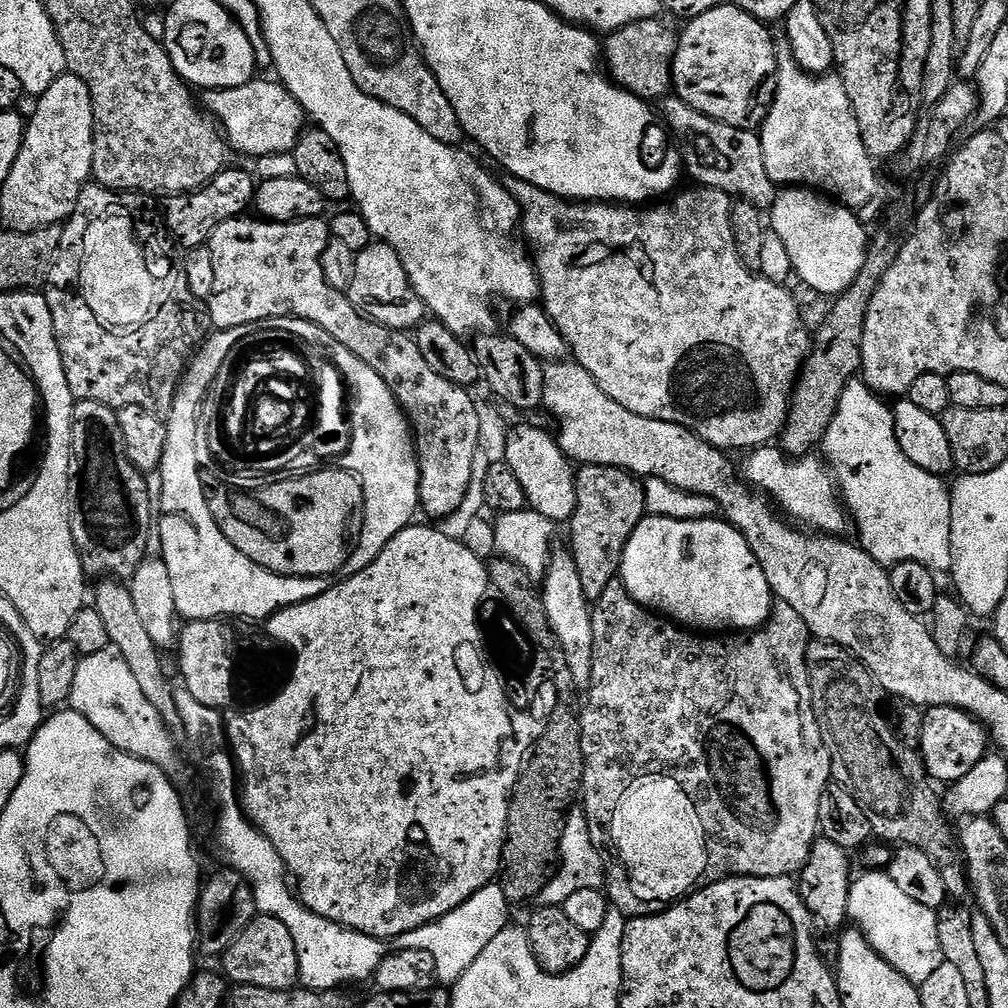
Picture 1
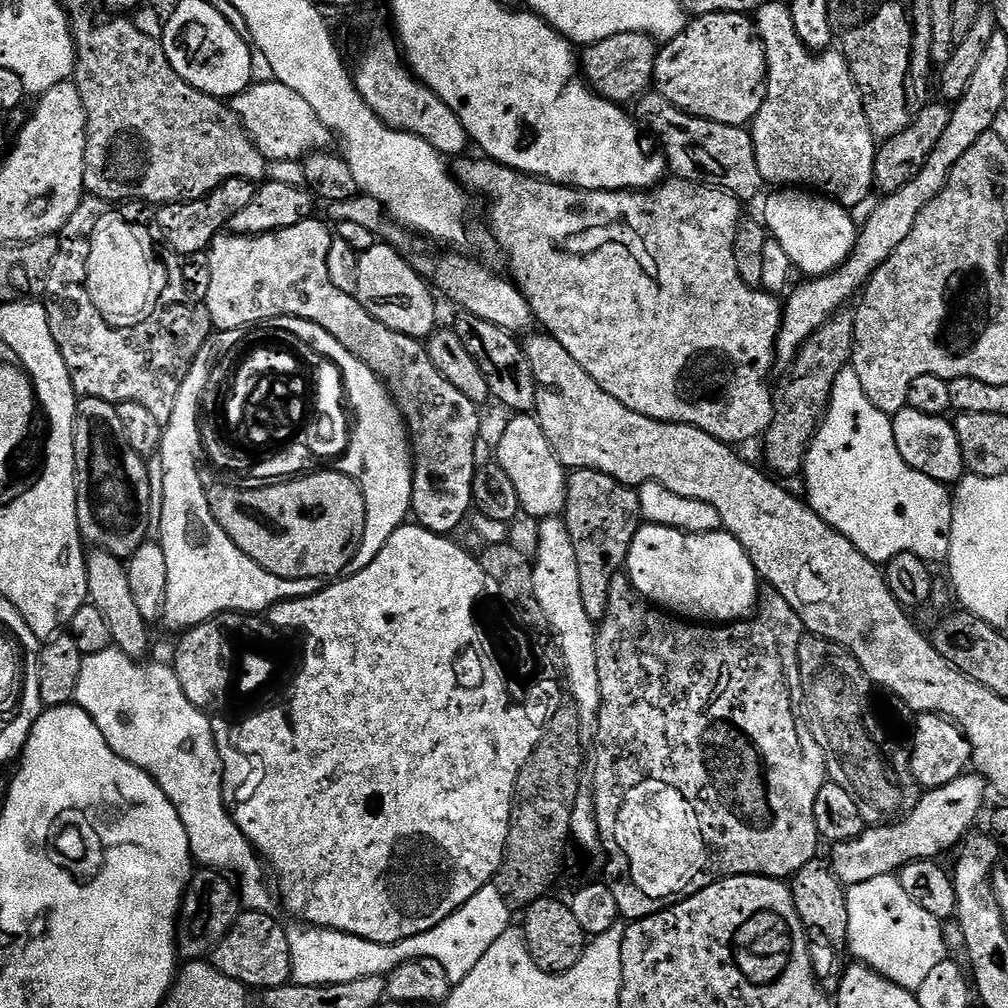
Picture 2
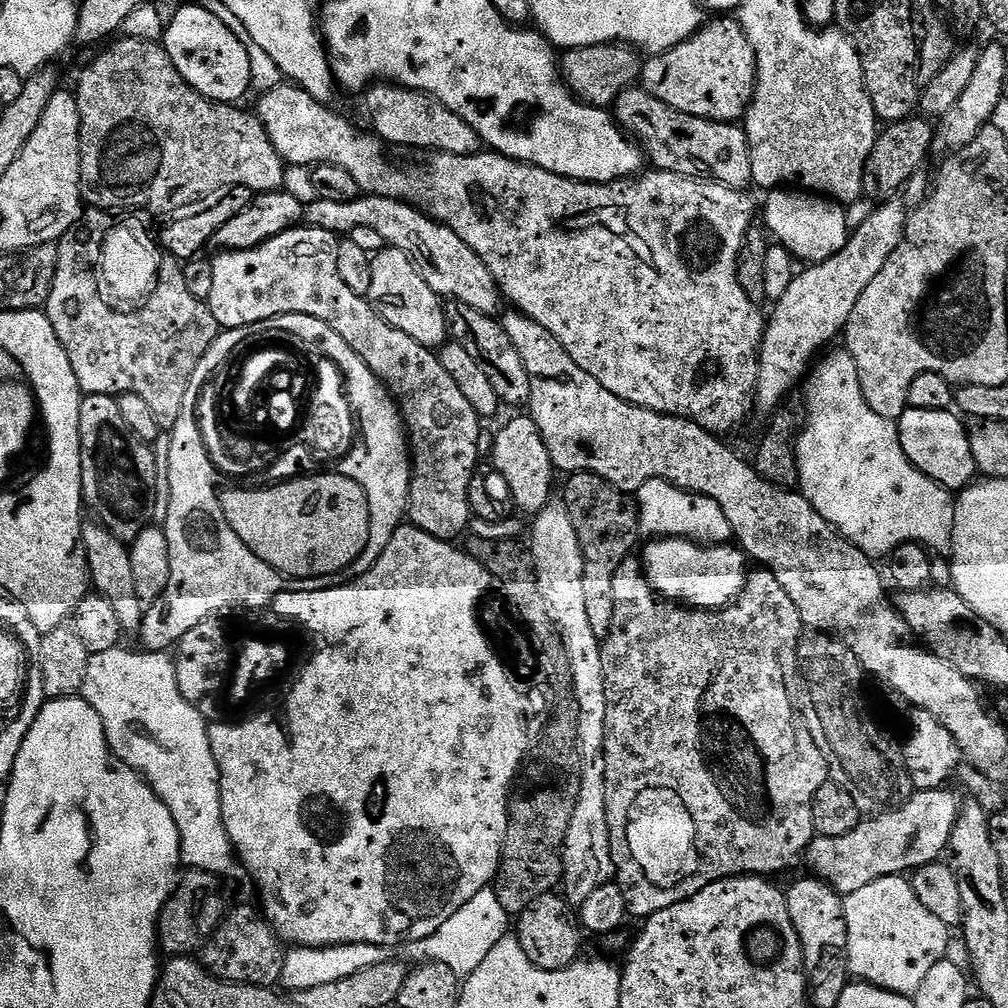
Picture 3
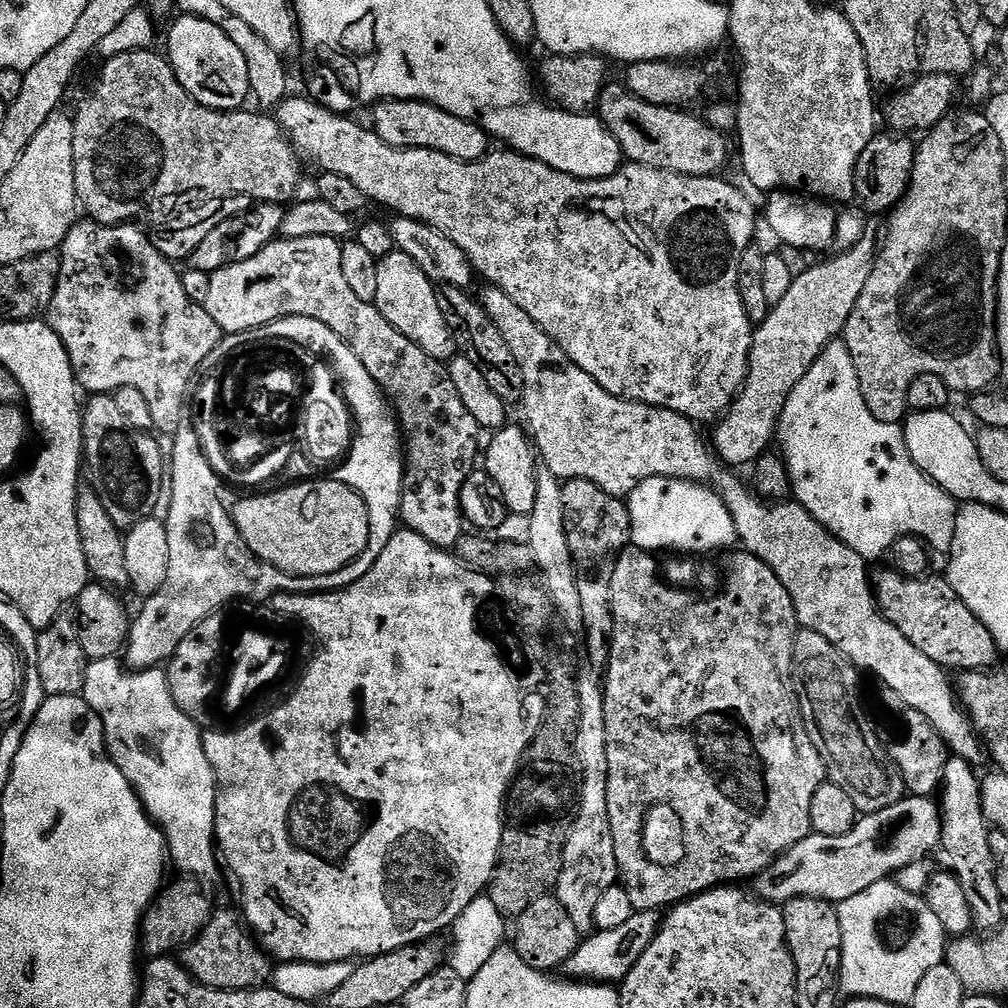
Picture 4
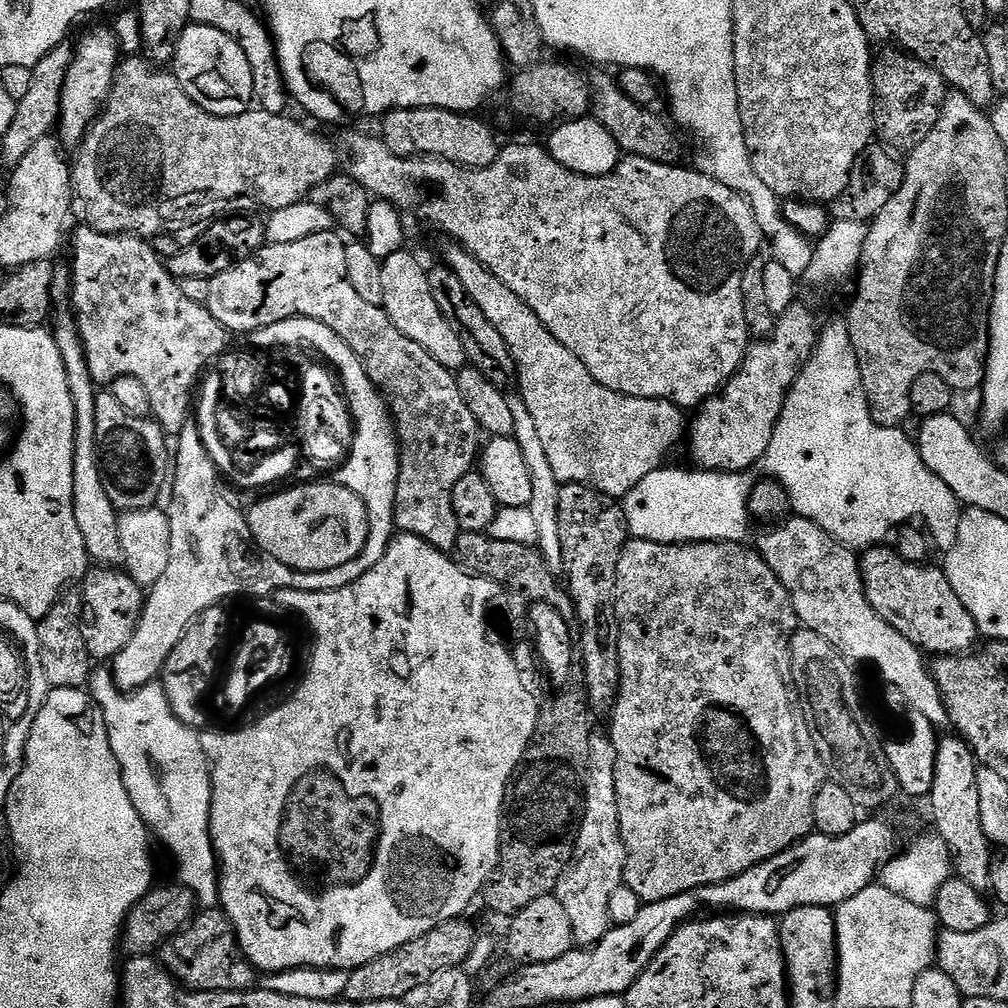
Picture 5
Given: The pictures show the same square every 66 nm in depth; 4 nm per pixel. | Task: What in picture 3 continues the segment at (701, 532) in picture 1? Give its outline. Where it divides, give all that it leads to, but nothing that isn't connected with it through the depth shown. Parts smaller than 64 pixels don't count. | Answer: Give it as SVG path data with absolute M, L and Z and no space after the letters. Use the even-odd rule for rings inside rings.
M656 538L642 555L644 575L652 589L681 606L697 610L723 610L740 595L746 579L746 556L736 546L705 546L691 540Z

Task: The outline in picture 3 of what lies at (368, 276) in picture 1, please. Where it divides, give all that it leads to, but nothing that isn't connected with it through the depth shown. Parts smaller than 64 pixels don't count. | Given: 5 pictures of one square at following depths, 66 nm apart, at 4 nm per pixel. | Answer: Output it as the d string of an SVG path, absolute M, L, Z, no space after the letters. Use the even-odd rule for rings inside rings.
M385 246L372 256L372 277L366 299L390 326L402 330L402 334L410 334L422 346L439 350L449 339L448 318L441 296L426 286L422 274L414 270L414 262L402 250Z

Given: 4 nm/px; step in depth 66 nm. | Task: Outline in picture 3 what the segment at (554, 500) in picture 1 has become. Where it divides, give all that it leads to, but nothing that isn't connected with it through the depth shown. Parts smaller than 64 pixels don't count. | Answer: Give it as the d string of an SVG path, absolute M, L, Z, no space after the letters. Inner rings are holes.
M531 415L516 416L513 420L505 422L495 433L491 467L506 478L506 486L510 486L510 494L514 498L517 509L522 513L535 514L546 506L546 502L553 499L552 492L552 459L546 450L546 442L538 430L538 426L532 421Z

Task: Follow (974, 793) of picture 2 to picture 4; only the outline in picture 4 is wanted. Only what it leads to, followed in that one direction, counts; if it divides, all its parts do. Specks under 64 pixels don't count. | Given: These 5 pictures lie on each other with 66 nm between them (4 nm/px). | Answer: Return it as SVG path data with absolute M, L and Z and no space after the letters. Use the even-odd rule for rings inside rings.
M908 794L903 800L894 802L894 806L886 806L886 810L861 815L850 834L838 834L838 838L813 834L802 838L802 842L795 844L790 851L782 853L769 868L754 877L754 892L760 899L769 900L777 906L789 904L794 898L818 898L838 906L846 898L854 898L854 894L862 894L862 890L895 877L896 873L906 866L927 861L928 855L939 848L939 803L927 796Z

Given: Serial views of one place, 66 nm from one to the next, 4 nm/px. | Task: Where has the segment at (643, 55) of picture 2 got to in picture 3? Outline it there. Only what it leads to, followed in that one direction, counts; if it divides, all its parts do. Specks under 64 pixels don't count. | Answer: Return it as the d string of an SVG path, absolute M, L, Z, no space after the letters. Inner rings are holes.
M617 42L567 49L559 57L558 63L564 83L576 99L583 104L593 104L595 108L608 110L615 104L618 94L622 94L639 81L642 56L637 49Z

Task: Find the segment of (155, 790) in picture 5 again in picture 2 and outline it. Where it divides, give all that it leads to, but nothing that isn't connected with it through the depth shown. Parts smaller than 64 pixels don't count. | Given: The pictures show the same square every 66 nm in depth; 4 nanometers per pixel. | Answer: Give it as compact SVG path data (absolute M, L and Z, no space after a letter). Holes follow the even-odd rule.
M115 646L102 650L93 656L85 656L82 662L82 674L78 682L78 691L76 691L76 700L80 707L86 710L86 714L90 714L90 718L96 723L98 730L102 730L102 738L106 738L110 750L114 750L114 754L118 754L118 758L126 758L126 762L130 762L134 766L146 770L146 774L150 774L158 782L158 786L162 786L162 790L170 798L174 810L178 810L178 818L182 818L182 826L186 826L186 838L190 842L193 861L205 869L219 870L225 874L231 874L238 881L238 888L242 893L243 903L251 906L257 912L267 912L273 907L271 905L272 896L274 900L273 889L272 892L268 889L269 873L266 871L265 861L261 859L256 849L252 847L252 844L246 838L246 834L242 834L242 830L238 830L228 803L224 800L224 763L218 754L216 730L210 728L210 723L207 722L207 714L198 706L194 706L194 702L190 702L190 698L186 698L186 694L182 694L182 682L178 682L175 667L168 665L167 668L164 664L147 664L143 664L138 660L132 660Z

